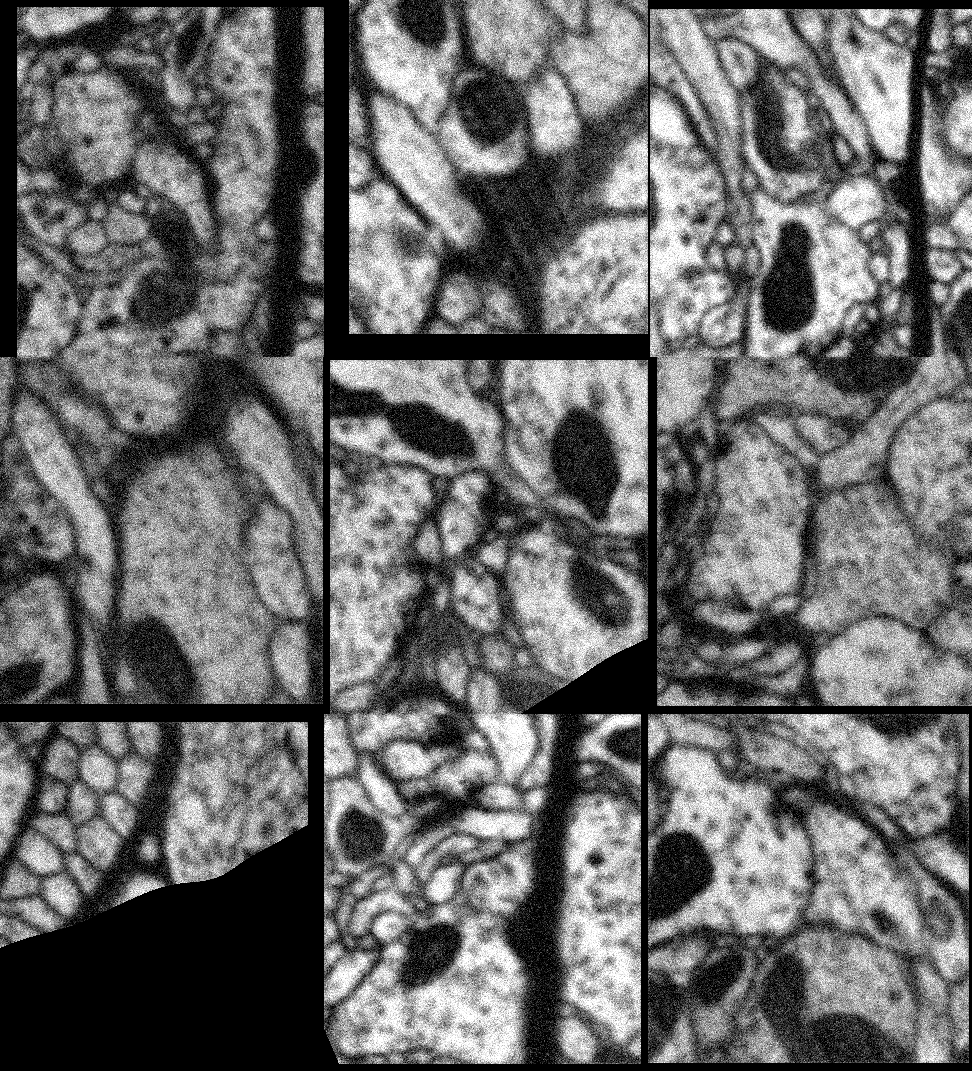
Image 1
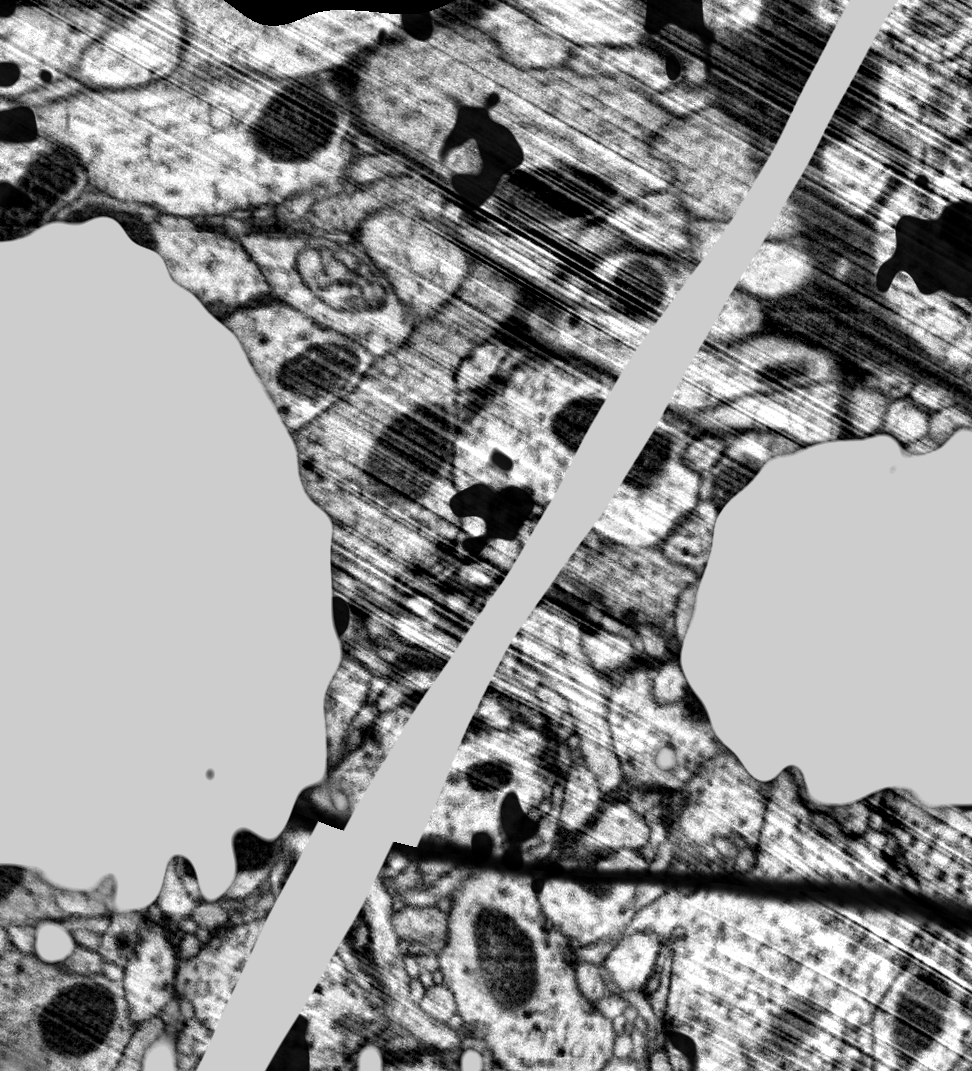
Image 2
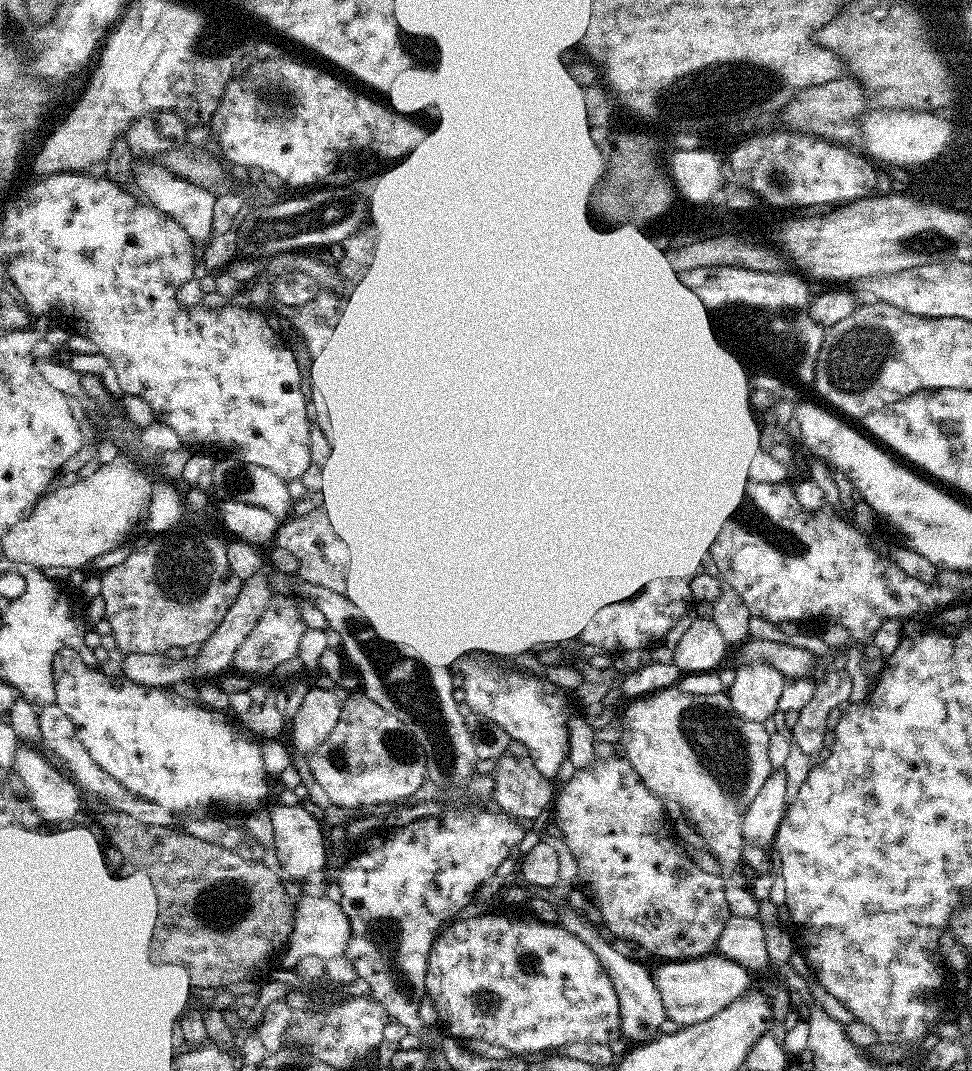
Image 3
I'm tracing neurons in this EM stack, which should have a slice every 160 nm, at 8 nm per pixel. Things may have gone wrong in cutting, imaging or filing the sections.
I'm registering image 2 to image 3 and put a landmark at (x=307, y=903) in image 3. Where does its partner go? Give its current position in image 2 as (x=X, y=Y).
(x=158, y=1010)

